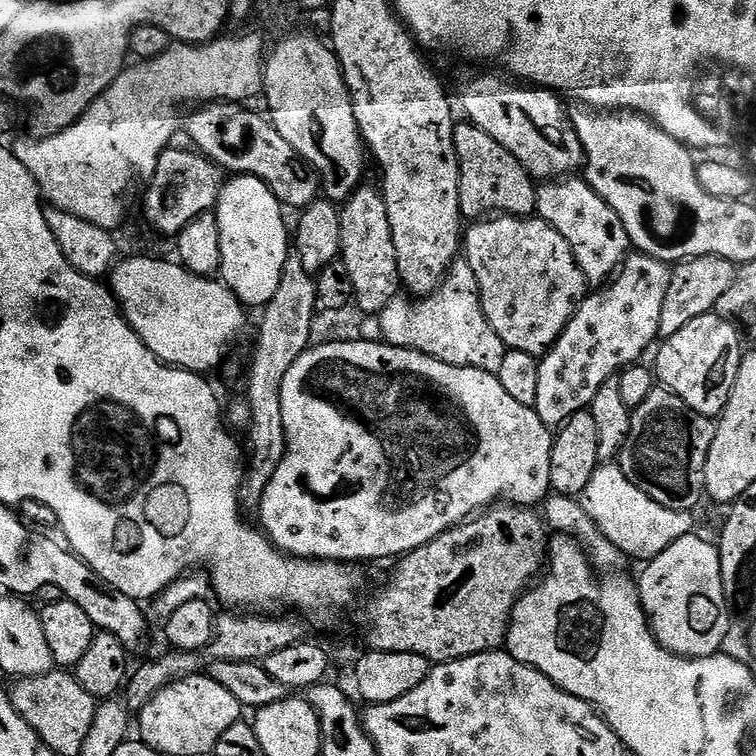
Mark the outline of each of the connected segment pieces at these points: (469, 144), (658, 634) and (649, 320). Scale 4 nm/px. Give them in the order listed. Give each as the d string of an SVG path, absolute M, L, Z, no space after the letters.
M471 122L457 123L454 146L460 163L460 214L465 221L479 222L489 214L528 218L535 213L537 185L532 175L522 166L522 162L518 162L518 158L514 158L514 154L510 154L506 146L498 146L498 142L494 142L494 138L486 134L486 130L475 128Z
M693 532L649 561L637 588L656 640L676 656L692 659L717 655L729 636L732 610L722 586L719 547Z
M632 254L620 265L619 272L605 283L608 284L605 288L600 288L597 292L595 289L584 297L574 318L568 323L566 330L562 330L558 342L554 342L552 349L540 360L538 398L534 407L538 418L542 418L546 427L559 429L571 416L585 411L591 405L594 394L602 390L606 381L645 359L644 351L648 347L651 349L660 336L662 304L666 302L666 290L670 286L671 277L669 265L665 261L643 254Z

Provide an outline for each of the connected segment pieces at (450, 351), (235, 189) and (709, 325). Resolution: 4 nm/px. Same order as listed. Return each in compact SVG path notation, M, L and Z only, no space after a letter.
M467 259L454 260L443 283L428 297L415 300L405 297L397 296L386 310L379 313L378 320L383 334L381 337L385 343L394 345L395 348L412 348L416 352L434 357L435 360L446 362L447 365L485 369L487 373L499 375L508 349L485 316L484 307L481 306L480 287Z
M239 174L233 175L229 180L232 181L229 184L227 181L221 187L220 199L217 200L214 209L214 215L218 222L218 234L222 238L222 250L224 251L224 261L219 275L241 304L249 309L260 310L271 302L274 294L278 291L278 284L282 282L282 274L290 251L290 228L284 225L285 209L282 207L280 199L272 193L270 186L266 186L266 182L253 176Z
M715 311L707 312L702 318L694 318L694 322L686 322L678 334L667 337L664 345L661 343L655 349L654 372L659 383L682 398L682 402L698 414L719 417L734 390L734 378L738 378L742 355L739 334L737 325L716 315Z

